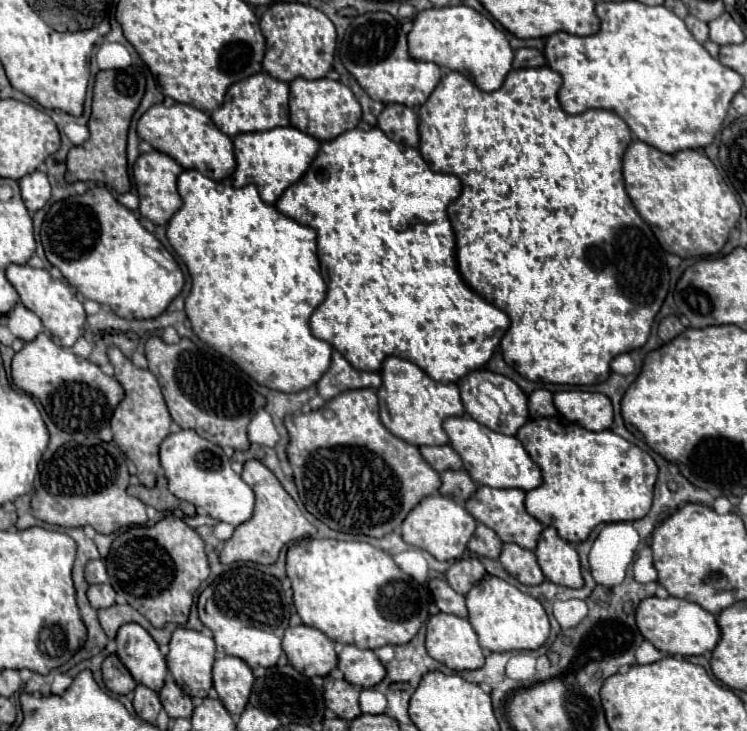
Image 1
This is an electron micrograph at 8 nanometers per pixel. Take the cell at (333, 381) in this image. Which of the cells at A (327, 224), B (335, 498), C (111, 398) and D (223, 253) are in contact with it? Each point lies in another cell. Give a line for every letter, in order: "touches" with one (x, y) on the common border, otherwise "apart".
A: touches (351, 364)
B: touches (352, 389)
C: apart
D: touches (326, 370)

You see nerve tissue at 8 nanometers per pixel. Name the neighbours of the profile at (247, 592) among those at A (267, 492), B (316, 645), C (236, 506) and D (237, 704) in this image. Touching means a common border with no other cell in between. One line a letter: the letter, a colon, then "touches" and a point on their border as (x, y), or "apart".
A: touches (249, 564)
B: touches (281, 640)
C: apart
D: touches (239, 658)

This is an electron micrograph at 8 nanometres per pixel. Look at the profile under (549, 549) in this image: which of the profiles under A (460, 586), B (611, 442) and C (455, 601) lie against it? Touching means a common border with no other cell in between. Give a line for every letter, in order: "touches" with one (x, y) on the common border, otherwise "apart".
A: apart
B: touches (559, 535)
C: apart

